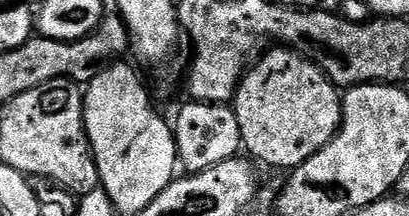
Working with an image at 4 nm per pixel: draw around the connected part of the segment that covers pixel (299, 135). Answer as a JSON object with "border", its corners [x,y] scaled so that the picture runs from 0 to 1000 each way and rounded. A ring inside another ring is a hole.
{"border":[[[677,208],[601,324],[565,491],[575,542],[584,542],[597,694],[609,694],[631,759],[714,782],[770,727],[824,625],[834,588],[834,468],[826,407],[770,292],[729,236]]]}

